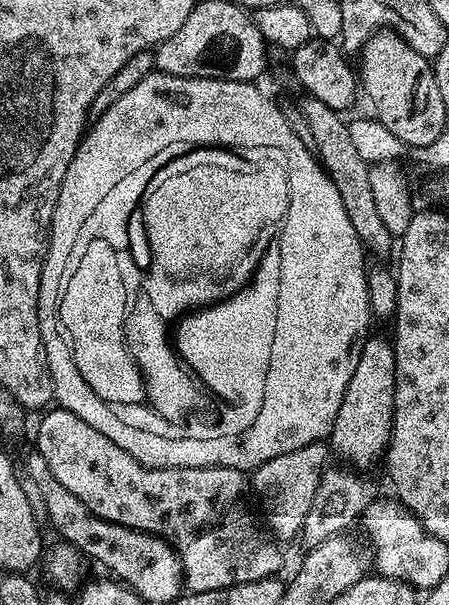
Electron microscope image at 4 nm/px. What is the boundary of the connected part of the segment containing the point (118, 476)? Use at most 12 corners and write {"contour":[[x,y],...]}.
{"contour":[[55,406],[34,447],[102,520],[167,520],[234,583],[283,564],[237,468],[147,468]]}

